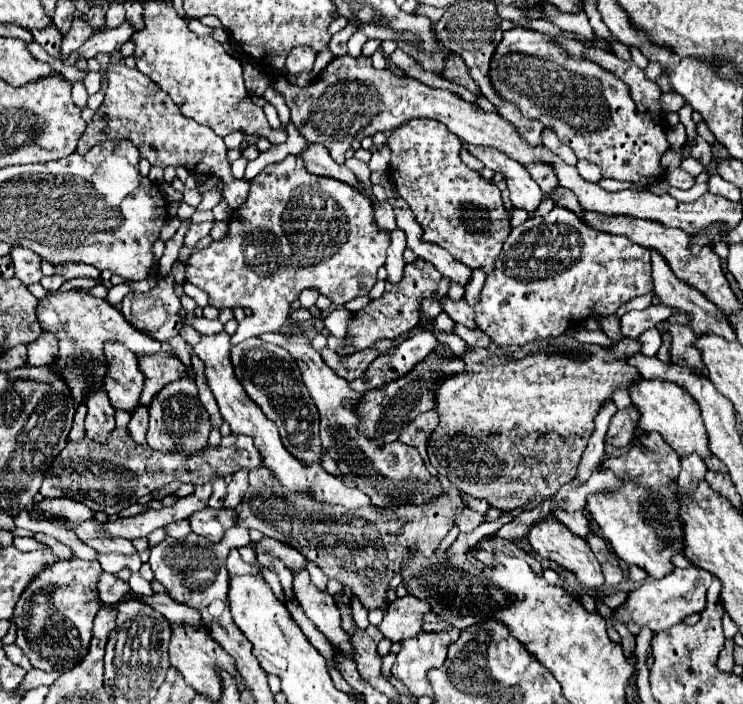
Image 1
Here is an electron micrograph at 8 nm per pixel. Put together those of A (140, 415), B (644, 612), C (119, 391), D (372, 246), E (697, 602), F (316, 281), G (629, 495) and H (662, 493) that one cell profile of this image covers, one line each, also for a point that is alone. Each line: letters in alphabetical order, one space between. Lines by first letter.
A
B E
C
D F
G H

